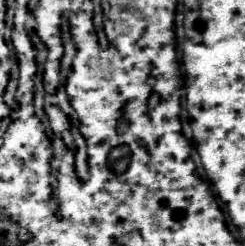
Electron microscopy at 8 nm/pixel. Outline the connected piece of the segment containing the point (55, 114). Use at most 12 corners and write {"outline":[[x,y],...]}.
{"outline":[[46,106],[53,133],[74,145],[69,118],[57,106]]}

